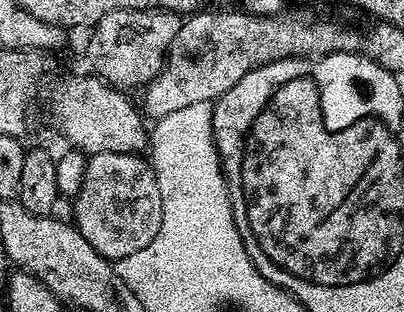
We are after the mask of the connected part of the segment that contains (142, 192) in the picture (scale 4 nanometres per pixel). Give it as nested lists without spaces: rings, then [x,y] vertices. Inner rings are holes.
[[[98,150],[88,155],[85,174],[76,187],[77,203],[73,214],[82,236],[104,258],[120,260],[147,248],[161,227],[163,200],[157,174],[141,154],[120,154]]]

